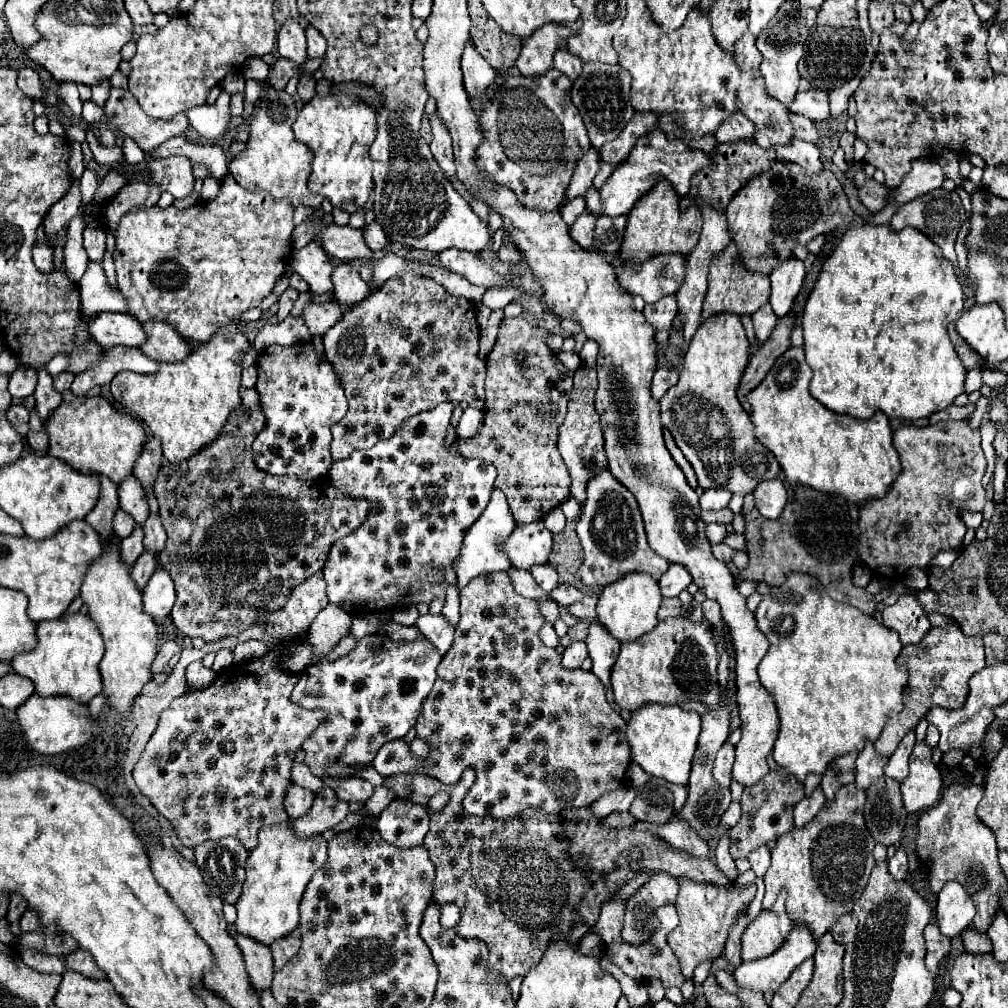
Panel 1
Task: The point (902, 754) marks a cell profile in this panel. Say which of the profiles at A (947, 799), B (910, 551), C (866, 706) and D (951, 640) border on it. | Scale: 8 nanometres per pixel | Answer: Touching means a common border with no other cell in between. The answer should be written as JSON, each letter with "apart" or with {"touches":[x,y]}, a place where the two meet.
{"A":"apart","B":"apart","C":"apart","D":{"touches":[901,741]}}

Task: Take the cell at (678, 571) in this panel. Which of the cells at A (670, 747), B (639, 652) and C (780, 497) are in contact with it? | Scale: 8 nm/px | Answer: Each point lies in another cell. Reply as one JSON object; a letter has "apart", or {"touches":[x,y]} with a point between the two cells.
{"A":"apart","B":"apart","C":"apart"}

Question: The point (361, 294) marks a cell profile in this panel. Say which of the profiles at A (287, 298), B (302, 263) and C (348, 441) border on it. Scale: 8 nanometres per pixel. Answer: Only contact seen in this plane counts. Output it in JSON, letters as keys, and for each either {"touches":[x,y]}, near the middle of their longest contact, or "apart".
{"A":"apart","B":{"touches":[332,280]},"C":{"touches":[360,303]}}

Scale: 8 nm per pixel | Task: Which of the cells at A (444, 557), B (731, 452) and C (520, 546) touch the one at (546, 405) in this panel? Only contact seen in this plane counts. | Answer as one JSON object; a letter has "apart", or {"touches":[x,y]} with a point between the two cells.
{"A":{"touches":[485,462]},"B":"apart","C":{"touches":[530,522]}}

